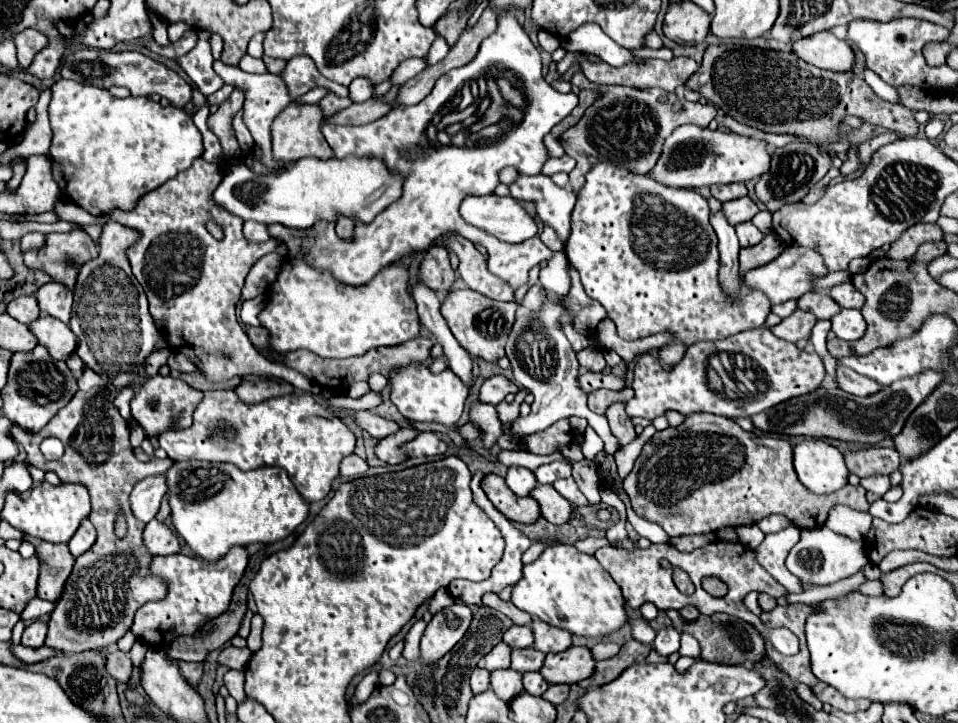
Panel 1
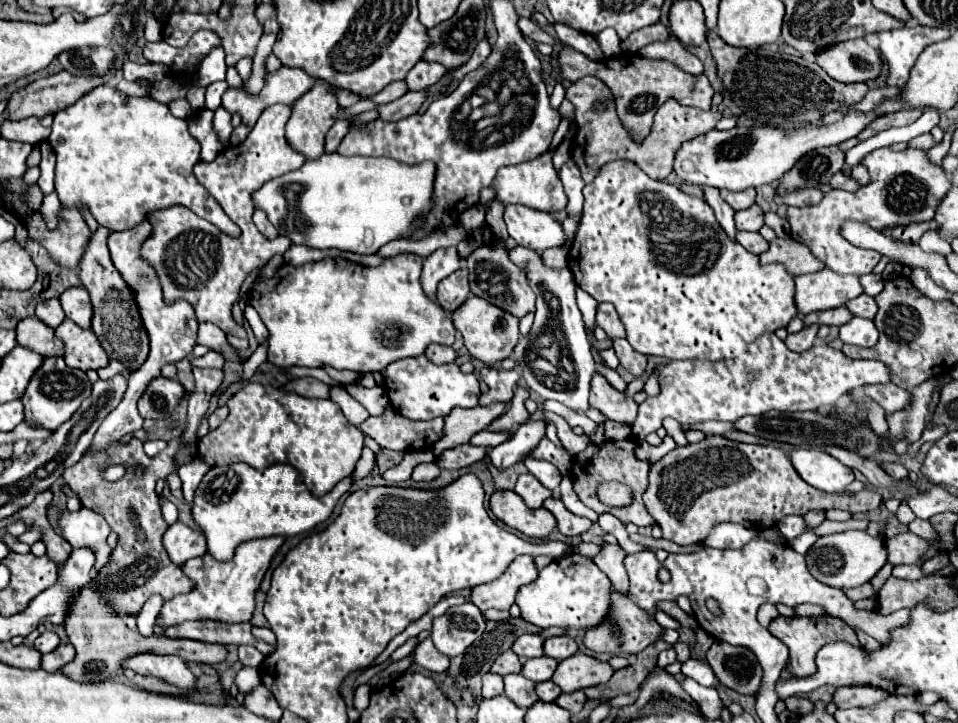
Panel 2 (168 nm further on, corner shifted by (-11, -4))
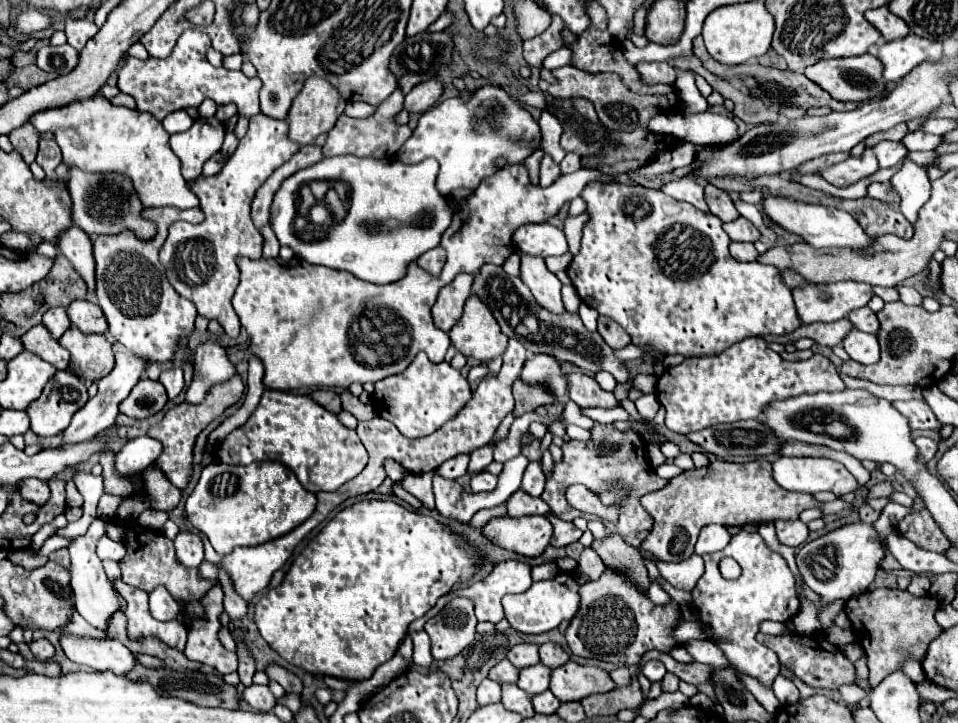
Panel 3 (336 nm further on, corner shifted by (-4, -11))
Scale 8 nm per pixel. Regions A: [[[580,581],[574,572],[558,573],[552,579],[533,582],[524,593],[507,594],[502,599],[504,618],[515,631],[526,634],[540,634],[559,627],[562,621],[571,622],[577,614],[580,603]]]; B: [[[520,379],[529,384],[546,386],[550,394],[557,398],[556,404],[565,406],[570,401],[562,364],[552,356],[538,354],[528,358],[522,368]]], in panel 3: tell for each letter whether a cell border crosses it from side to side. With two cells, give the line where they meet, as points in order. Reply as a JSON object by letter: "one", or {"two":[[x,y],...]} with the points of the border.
{"A":"one","B":"one"}

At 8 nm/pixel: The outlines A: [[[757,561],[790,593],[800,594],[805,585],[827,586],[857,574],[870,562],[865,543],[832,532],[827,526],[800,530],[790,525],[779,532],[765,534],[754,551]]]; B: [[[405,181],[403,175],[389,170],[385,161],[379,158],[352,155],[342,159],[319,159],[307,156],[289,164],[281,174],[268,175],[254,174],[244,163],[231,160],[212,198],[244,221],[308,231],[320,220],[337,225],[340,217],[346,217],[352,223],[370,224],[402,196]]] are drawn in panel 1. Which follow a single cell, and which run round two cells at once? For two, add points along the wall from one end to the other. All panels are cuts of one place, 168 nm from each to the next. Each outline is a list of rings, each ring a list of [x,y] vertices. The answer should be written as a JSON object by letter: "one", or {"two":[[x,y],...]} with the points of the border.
{"A":{"two":[[800,530],[799,539],[786,555],[785,565],[801,583]]},"B":"one"}

